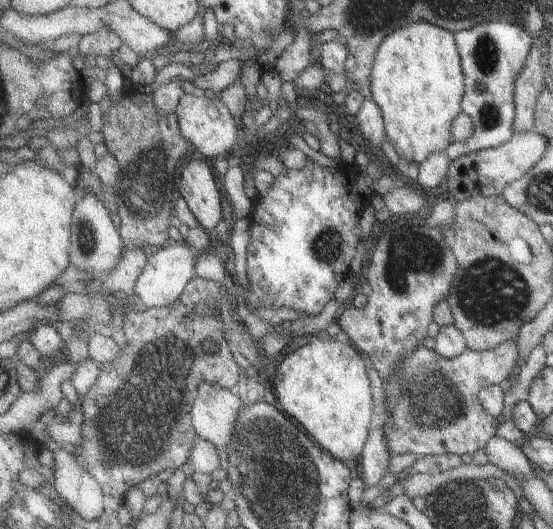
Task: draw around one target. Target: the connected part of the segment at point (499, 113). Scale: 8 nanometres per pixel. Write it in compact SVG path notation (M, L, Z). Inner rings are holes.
M491 20L456 34L465 76L465 97L461 112L473 120L474 131L465 142L452 143L445 154L450 162L469 152L500 147L514 136L516 82L527 66L535 38L517 22Z

